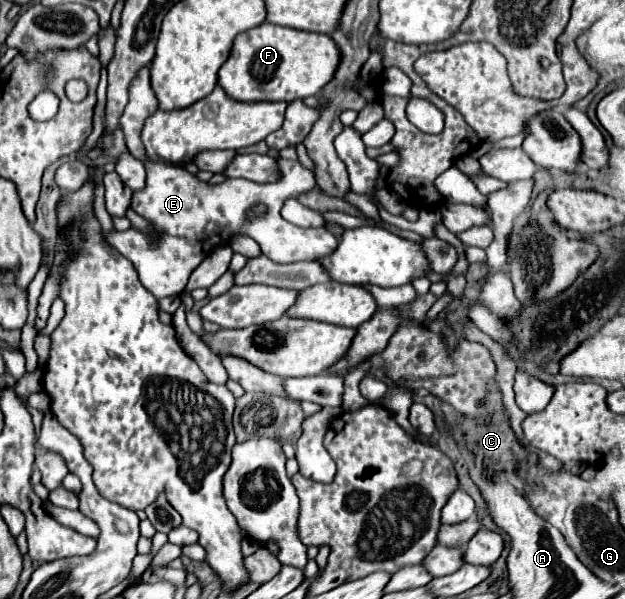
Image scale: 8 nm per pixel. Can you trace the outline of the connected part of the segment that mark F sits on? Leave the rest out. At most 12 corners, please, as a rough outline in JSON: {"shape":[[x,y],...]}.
{"shape":[[262,23],[234,39],[218,83],[290,103],[334,79],[328,35]]}

